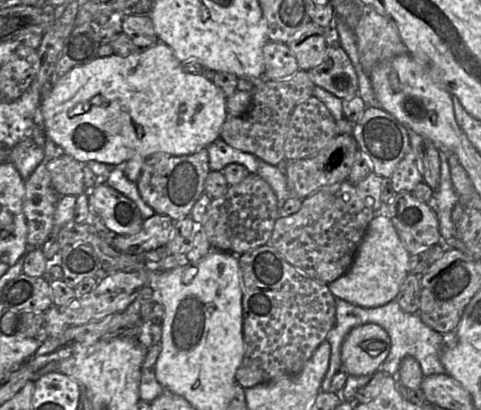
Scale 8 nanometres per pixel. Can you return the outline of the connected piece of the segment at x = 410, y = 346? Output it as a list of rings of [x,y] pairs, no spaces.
[[[336,298],[336,321],[329,331],[326,341],[331,347],[328,370],[321,383],[321,391],[333,392],[331,390],[331,380],[335,373],[341,369],[341,346],[349,333],[356,326],[374,323],[381,326],[389,335],[391,341],[390,351],[378,370],[382,370],[389,375],[397,373],[401,360],[407,356],[413,356],[420,364],[424,376],[431,374],[446,373],[441,363],[441,353],[444,349],[443,334],[426,325],[417,313],[404,312],[398,302],[393,299],[385,305],[379,307],[361,307],[353,305],[343,299]]]

